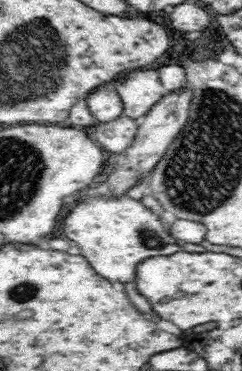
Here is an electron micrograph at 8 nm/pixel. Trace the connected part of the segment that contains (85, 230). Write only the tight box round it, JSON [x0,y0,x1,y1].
[64,192,181,281]

